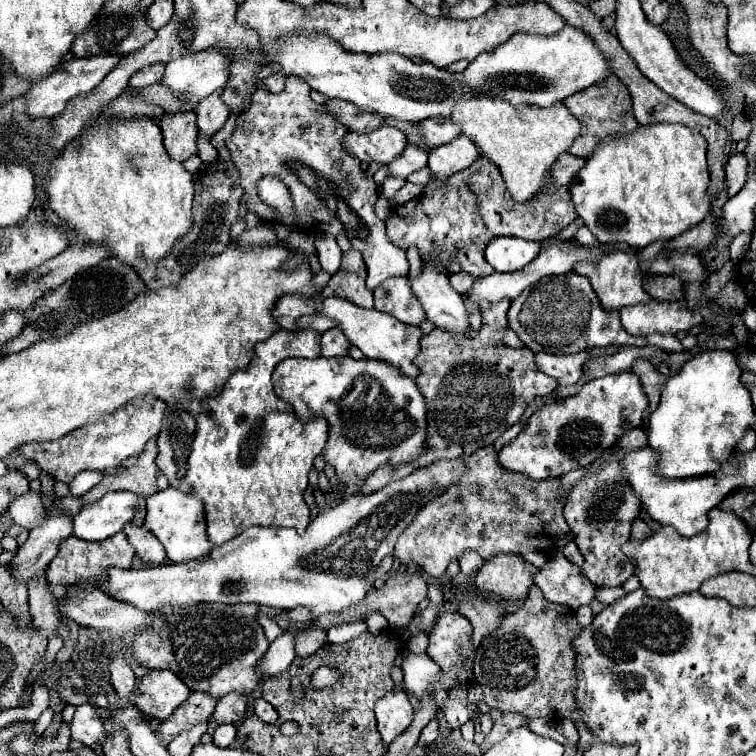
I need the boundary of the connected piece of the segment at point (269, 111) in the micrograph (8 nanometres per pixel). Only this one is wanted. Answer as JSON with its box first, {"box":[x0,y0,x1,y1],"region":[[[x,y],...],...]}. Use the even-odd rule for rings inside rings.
{"box":[226,76,408,290],"region":[[[290,76],[286,78],[286,88],[282,94],[268,94],[262,88],[252,94],[250,108],[238,116],[236,128],[226,140],[226,146],[240,172],[242,188],[248,194],[246,208],[250,212],[264,222],[270,220],[270,208],[260,202],[256,194],[256,182],[266,174],[282,178],[296,206],[298,228],[316,236],[322,232],[334,236],[346,232],[350,236],[352,248],[360,250],[368,268],[366,286],[368,290],[374,290],[388,278],[408,276],[408,260],[404,250],[390,242],[384,222],[374,212],[374,204],[378,200],[376,186],[372,180],[362,180],[364,172],[360,168],[360,160],[356,160],[344,148],[346,134],[348,130],[334,120],[322,104],[316,104],[310,98],[310,86],[304,84],[304,80]],[[338,200],[342,200],[356,216],[356,226],[348,228],[338,218]]]}

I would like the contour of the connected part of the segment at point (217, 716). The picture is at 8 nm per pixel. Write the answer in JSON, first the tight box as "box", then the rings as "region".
{"box":[212,692,248,724],"region":[[[230,692],[228,696],[222,696],[218,700],[216,712],[212,714],[212,720],[218,724],[230,722],[230,724],[238,724],[246,718],[248,712],[248,696],[238,696],[236,692]]]}

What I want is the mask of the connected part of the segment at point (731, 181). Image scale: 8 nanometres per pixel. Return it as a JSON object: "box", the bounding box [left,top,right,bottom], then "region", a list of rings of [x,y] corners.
{"box":[726,154,746,196],"region":[[[734,154],[728,164],[726,164],[726,186],[728,186],[728,196],[736,196],[744,182],[746,182],[746,156],[744,154]]]}

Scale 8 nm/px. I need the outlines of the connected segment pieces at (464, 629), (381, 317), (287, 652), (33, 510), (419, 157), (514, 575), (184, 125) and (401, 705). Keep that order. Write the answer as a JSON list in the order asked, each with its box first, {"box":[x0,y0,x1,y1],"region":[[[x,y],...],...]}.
[{"box":[426,612,472,670],"region":[[[444,612],[428,634],[430,644],[426,654],[442,670],[448,670],[450,666],[458,664],[462,658],[468,658],[472,654],[470,636],[472,624],[464,616],[460,616],[458,612]]]},{"box":[322,298,422,380],"region":[[[326,298],[322,314],[328,318],[334,318],[338,322],[340,330],[346,334],[346,338],[356,348],[360,348],[366,358],[384,360],[384,362],[392,364],[394,368],[398,368],[402,376],[408,376],[412,380],[416,380],[420,376],[420,368],[416,368],[416,364],[412,362],[420,352],[420,338],[422,338],[420,328],[412,328],[408,324],[402,324],[400,320],[396,320],[394,316],[390,316],[386,312],[358,308],[352,302],[342,300],[342,298]]]},{"box":[262,630,294,678],"region":[[[294,630],[292,632],[284,632],[280,638],[276,638],[264,660],[262,660],[262,676],[264,678],[270,678],[270,676],[276,676],[278,672],[284,672],[294,660]]]},{"box":[8,492,46,530],"region":[[[34,492],[18,496],[8,506],[8,512],[12,516],[12,522],[22,526],[22,528],[26,528],[26,530],[32,530],[34,526],[38,526],[42,522],[42,518],[46,516],[46,508],[44,508],[42,496],[34,494]]]},{"box":[388,146,428,180],"region":[[[406,146],[406,150],[388,164],[388,176],[406,180],[412,172],[424,168],[426,162],[428,162],[428,152],[416,146]]]},{"box":[476,554,536,600],"region":[[[500,554],[482,564],[476,574],[476,588],[502,600],[524,600],[536,570],[520,554]]]},{"box":[160,112,198,160],"region":[[[178,112],[178,114],[164,114],[160,120],[160,128],[164,134],[164,146],[174,160],[188,160],[198,152],[196,138],[196,114],[194,112]]]},{"box":[374,690,414,744],"region":[[[394,690],[382,696],[376,702],[374,712],[378,720],[378,732],[384,744],[390,744],[396,736],[400,736],[410,726],[414,714],[408,694],[404,690]]]}]

